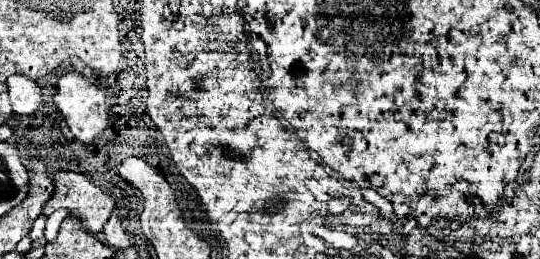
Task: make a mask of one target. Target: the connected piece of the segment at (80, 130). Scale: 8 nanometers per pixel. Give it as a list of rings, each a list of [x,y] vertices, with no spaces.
[[[77,72],[64,74],[57,83],[57,93],[53,97],[57,109],[63,113],[71,133],[81,143],[95,143],[95,139],[101,137],[105,129],[109,129],[109,105],[107,105],[107,93],[101,89],[99,83],[91,83],[83,75]]]

